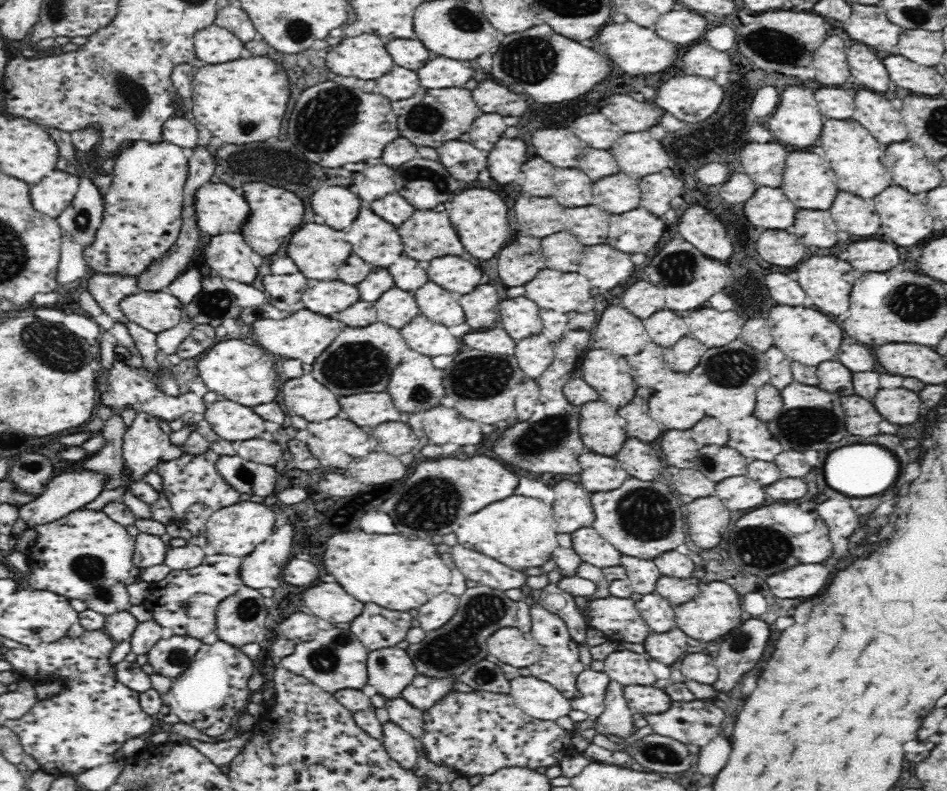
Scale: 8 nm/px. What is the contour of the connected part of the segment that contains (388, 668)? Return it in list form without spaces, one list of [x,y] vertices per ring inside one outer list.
[[[379,648],[367,656],[368,684],[387,699],[401,697],[402,690],[417,675],[412,659],[404,649]]]

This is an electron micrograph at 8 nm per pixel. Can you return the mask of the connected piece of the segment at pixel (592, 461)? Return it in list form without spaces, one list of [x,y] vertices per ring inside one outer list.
[[[590,452],[581,454],[578,460],[582,467],[582,474],[576,478],[580,478],[580,483],[590,494],[620,488],[629,476],[628,471],[610,456]]]

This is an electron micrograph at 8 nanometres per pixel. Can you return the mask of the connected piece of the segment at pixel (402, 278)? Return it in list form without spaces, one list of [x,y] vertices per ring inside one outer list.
[[[403,252],[394,261],[394,264],[389,266],[389,272],[394,278],[396,287],[414,292],[416,288],[429,282],[427,266],[428,262],[410,258]]]

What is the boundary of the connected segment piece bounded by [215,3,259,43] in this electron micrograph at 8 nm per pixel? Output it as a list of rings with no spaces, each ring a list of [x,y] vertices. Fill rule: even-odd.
[[[222,3],[215,24],[233,32],[244,43],[259,37],[256,27],[242,7]]]

